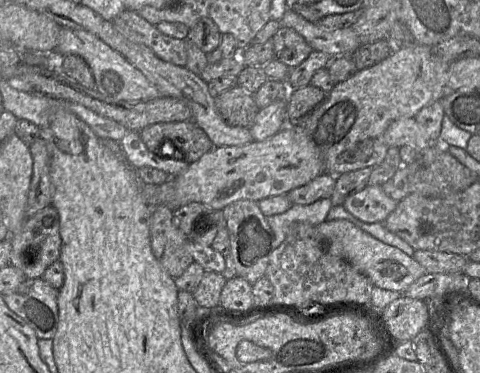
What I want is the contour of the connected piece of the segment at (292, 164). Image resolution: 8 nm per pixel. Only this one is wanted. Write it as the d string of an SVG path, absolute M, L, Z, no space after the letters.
M288 125L275 135L263 140L252 141L240 146L213 147L197 161L174 178L175 195L169 206L173 209L190 202L205 204L212 210L222 210L239 200L258 202L271 196L286 195L289 191L303 186L324 173L321 152L301 126Z

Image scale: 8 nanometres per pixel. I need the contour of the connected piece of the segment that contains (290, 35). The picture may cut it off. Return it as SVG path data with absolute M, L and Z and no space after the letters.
M281 27L272 37L274 59L289 68L300 65L313 51L294 29Z

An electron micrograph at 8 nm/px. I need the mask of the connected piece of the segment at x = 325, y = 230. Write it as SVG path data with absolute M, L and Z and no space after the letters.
M325 220L316 225L316 230L322 236L322 240L331 254L346 260L366 275L376 287L403 293L413 282L427 273L425 268L413 257L376 239L348 220Z

